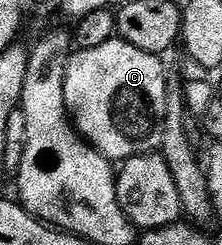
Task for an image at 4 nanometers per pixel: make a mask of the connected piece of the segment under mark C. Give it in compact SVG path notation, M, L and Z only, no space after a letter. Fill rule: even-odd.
M113 38L97 49L76 50L65 73L65 105L75 130L106 159L122 161L159 151L165 137L167 80L164 60Z

